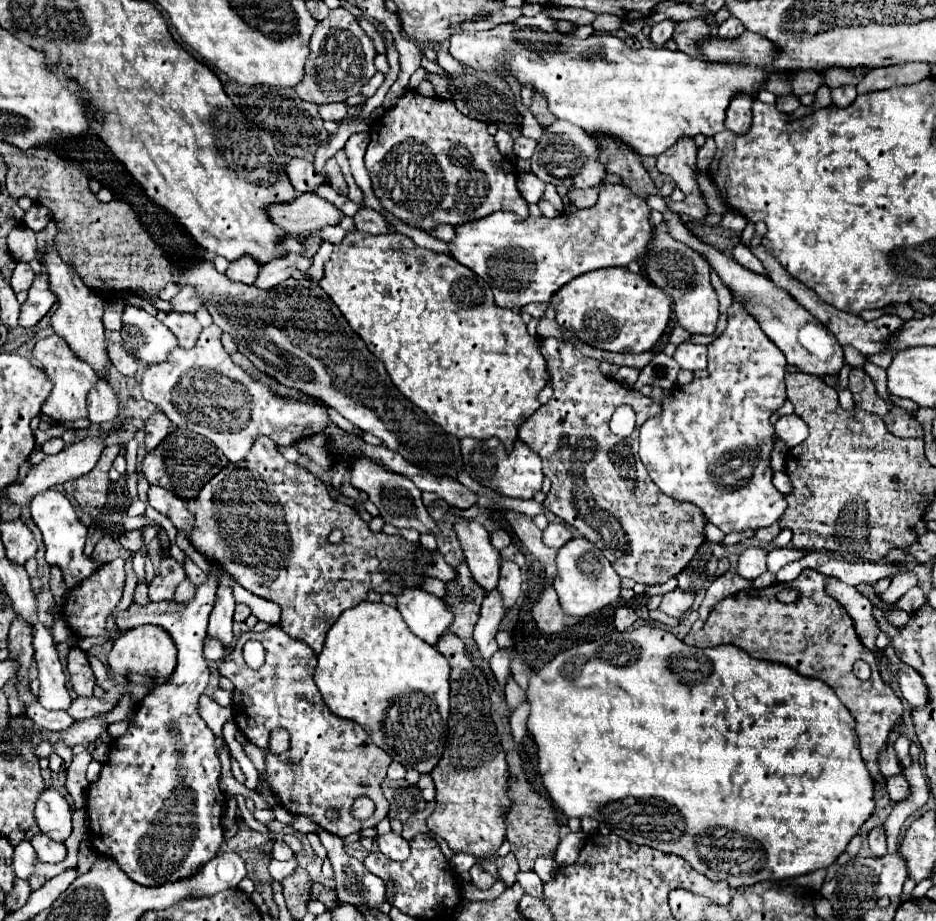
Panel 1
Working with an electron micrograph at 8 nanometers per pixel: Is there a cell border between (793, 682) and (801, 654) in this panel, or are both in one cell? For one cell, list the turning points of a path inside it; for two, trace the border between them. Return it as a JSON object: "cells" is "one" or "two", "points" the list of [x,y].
{"cells":"two","points":[[746,652],[754,659],[783,663],[806,677],[821,679],[834,689],[834,693],[844,704]]}

